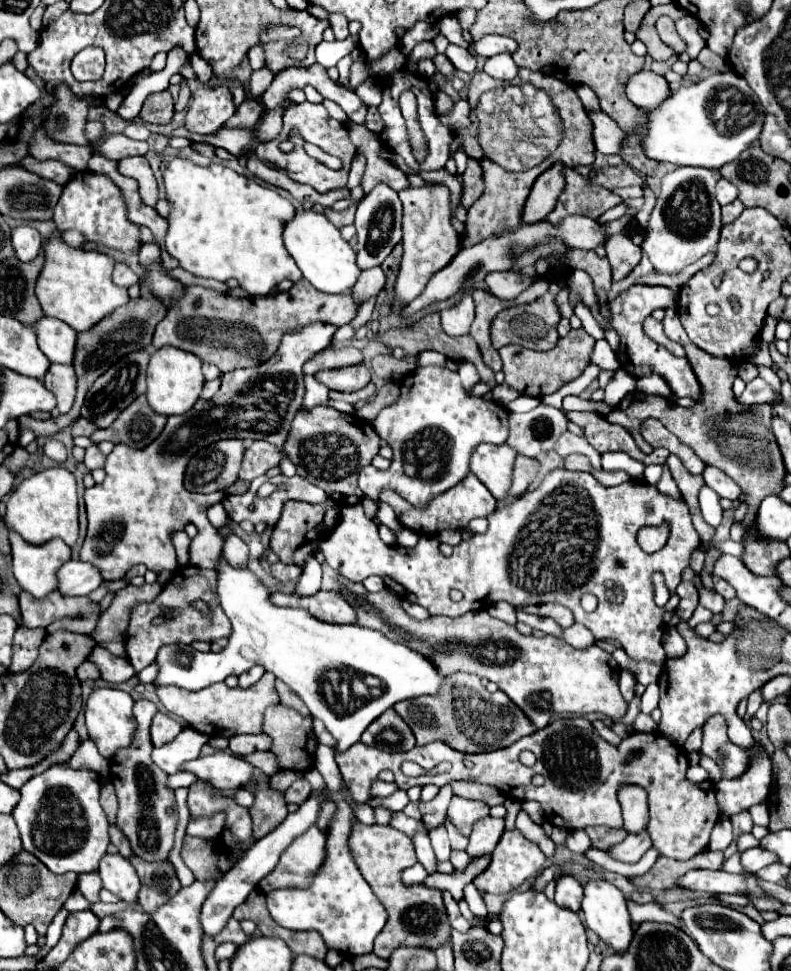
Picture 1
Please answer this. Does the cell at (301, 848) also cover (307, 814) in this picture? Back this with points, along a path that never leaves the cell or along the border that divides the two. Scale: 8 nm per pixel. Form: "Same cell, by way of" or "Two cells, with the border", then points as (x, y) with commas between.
Two cells, with the border (279, 862), (285, 848), (290, 846), (291, 842), (297, 839), (297, 836), (304, 834), (312, 825), (316, 825)

